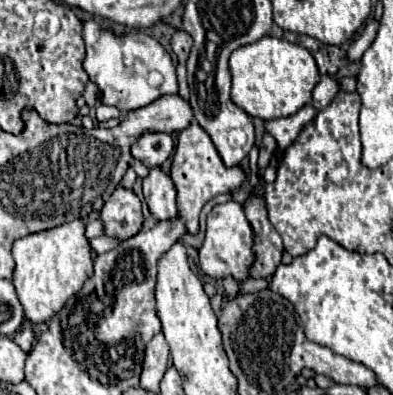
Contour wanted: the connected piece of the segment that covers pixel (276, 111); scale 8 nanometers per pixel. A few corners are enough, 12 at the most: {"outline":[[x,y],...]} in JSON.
{"outline":[[276,37],[230,57],[250,117],[300,111],[318,83],[308,49]]}

